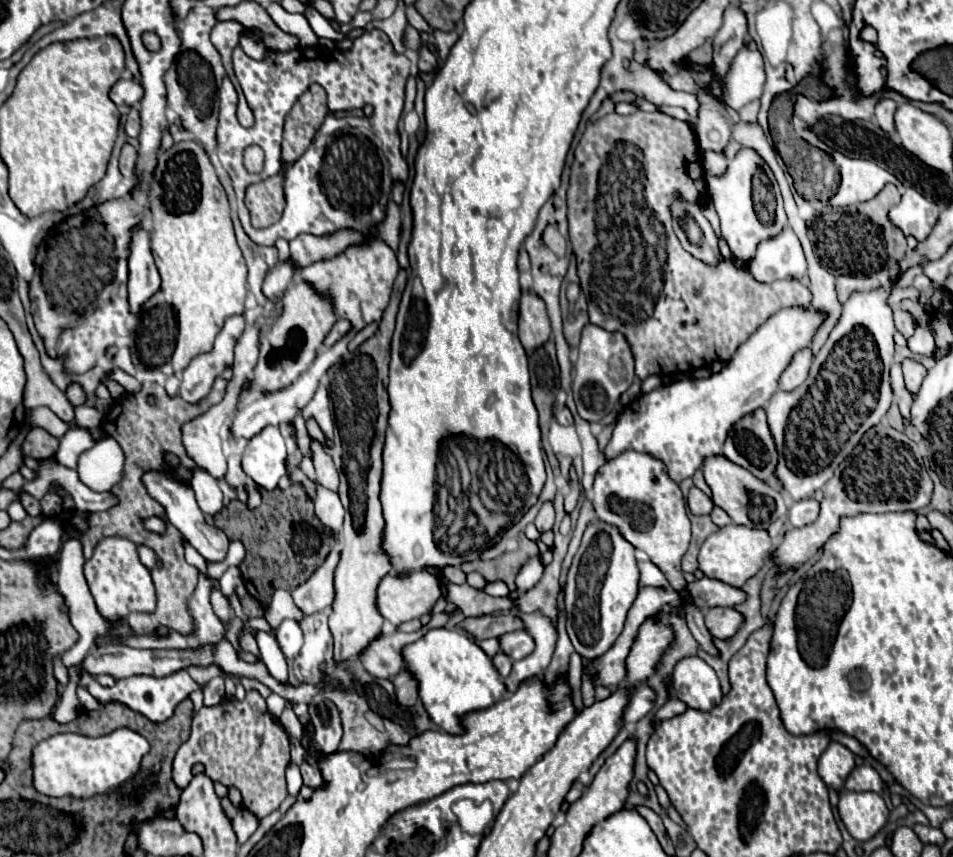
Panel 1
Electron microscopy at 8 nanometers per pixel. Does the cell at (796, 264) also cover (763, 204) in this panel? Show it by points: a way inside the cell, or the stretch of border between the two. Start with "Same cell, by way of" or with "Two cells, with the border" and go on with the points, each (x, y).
Two cells, with the border (747, 265), (749, 261), (754, 259), (758, 246), (762, 242), (773, 240), (782, 235), (782, 232), (785, 231), (788, 225)

